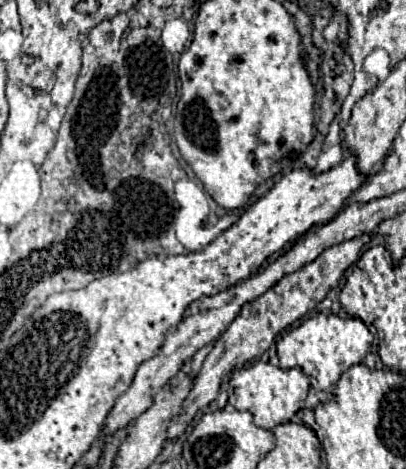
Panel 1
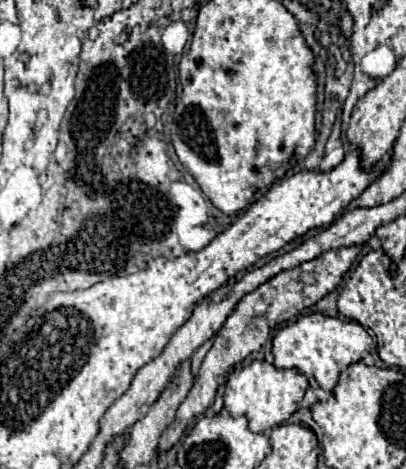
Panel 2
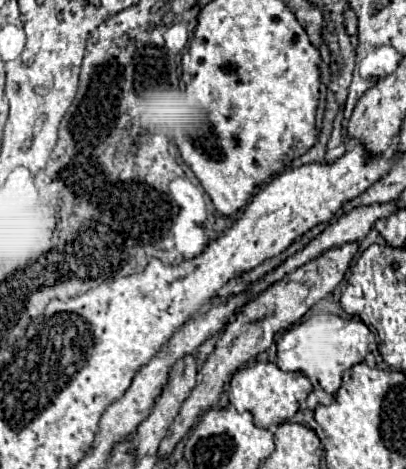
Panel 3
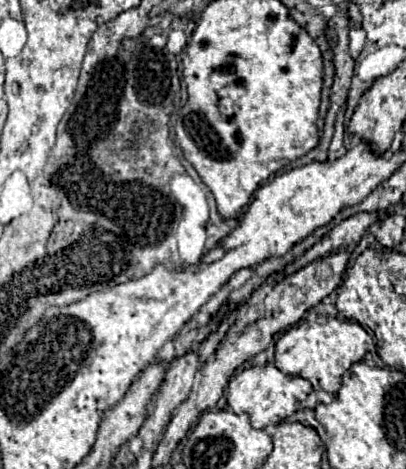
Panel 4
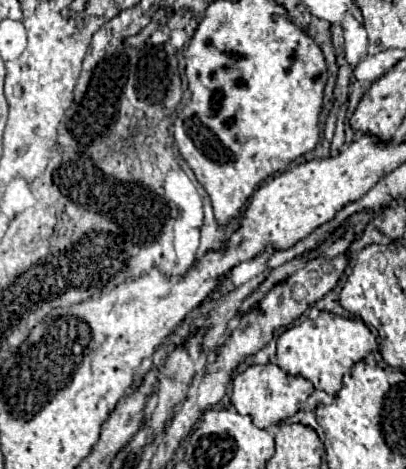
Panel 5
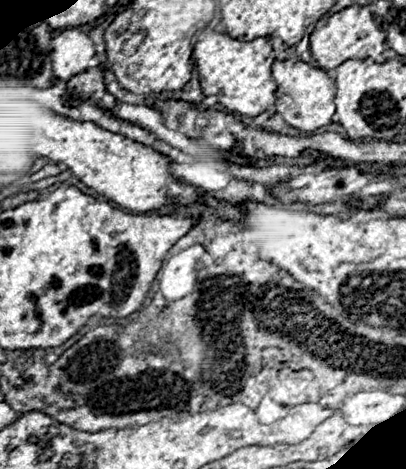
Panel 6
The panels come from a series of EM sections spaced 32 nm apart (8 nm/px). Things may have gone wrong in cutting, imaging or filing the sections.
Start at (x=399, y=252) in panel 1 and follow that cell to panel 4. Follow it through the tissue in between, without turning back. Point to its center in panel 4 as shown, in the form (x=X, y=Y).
(x=389, y=233)

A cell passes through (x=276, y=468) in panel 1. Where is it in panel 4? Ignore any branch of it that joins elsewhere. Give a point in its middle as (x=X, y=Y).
(x=293, y=467)

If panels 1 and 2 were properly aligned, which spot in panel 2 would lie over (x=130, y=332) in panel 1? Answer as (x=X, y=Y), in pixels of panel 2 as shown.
(x=135, y=333)

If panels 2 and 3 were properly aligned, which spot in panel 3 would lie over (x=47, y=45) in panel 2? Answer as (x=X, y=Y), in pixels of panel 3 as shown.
(x=50, y=49)

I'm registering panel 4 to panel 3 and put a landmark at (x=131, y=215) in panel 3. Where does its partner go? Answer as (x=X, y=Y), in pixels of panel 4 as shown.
(x=133, y=216)

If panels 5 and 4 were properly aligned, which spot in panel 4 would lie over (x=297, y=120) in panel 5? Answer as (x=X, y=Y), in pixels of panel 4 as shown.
(x=297, y=119)

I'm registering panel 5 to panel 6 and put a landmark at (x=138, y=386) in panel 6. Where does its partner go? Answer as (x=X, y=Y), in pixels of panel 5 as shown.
(x=109, y=99)

